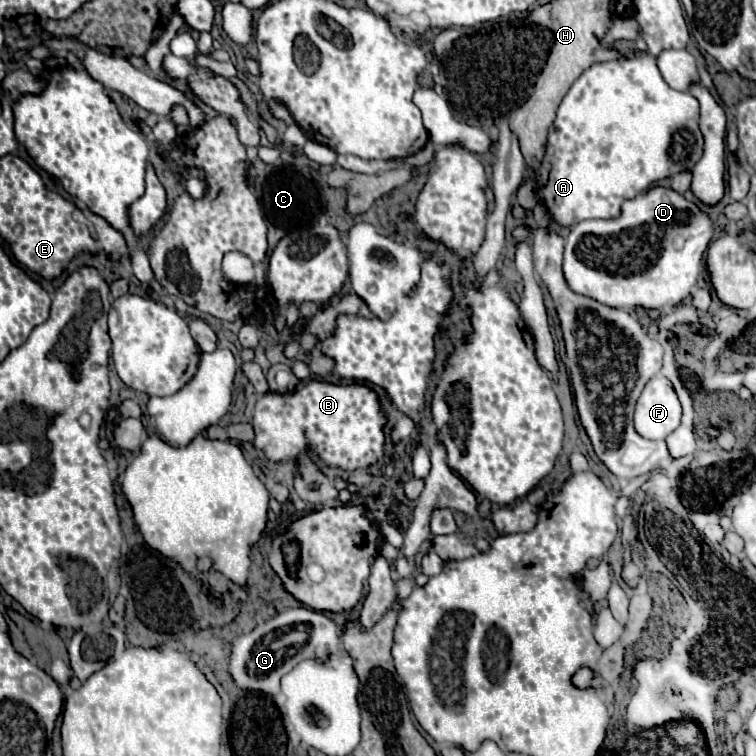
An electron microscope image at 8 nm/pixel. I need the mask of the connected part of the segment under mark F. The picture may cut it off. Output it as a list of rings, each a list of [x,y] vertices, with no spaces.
[[[662,374],[654,376],[636,402],[636,432],[648,440],[664,440],[680,426],[680,418],[682,406],[672,382]]]

